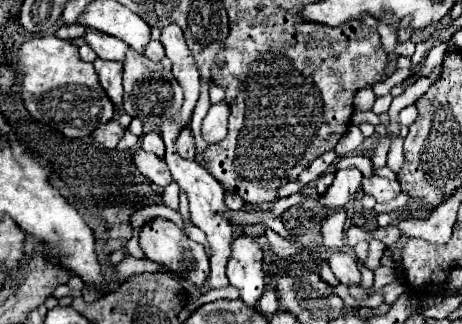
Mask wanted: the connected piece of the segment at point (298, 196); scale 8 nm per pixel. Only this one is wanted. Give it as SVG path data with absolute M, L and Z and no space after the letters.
M300 191L292 196L280 198L274 202L274 205L270 208L270 210L273 214L281 216L291 206L299 204L304 196L304 192Z

